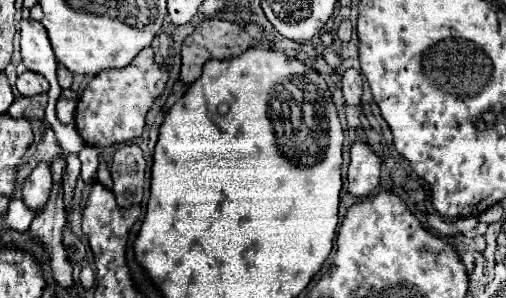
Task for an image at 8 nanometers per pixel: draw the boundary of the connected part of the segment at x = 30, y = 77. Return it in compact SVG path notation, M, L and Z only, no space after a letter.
M26 70L18 76L16 80L16 88L22 96L36 96L36 94L42 94L42 92L48 92L48 80L42 78L38 72L32 72L32 70Z

